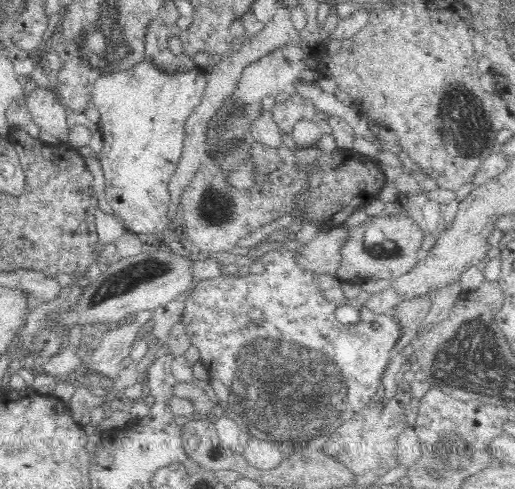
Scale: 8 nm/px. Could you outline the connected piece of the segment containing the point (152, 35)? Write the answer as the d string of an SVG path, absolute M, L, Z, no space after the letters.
M153 21L147 29L145 35L145 47L147 47L147 56L154 65L159 66L161 72L165 74L173 74L181 65L179 57L175 57L169 51L169 38L173 37L176 32L166 25L163 21Z

